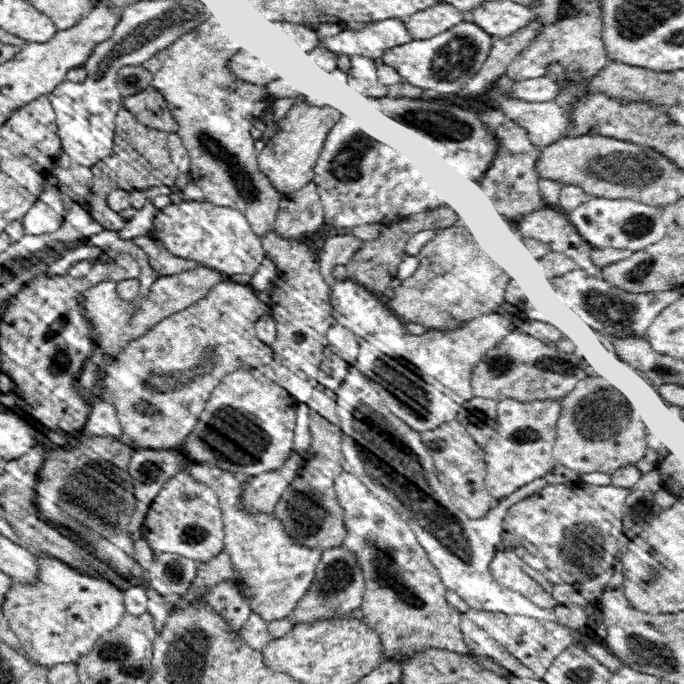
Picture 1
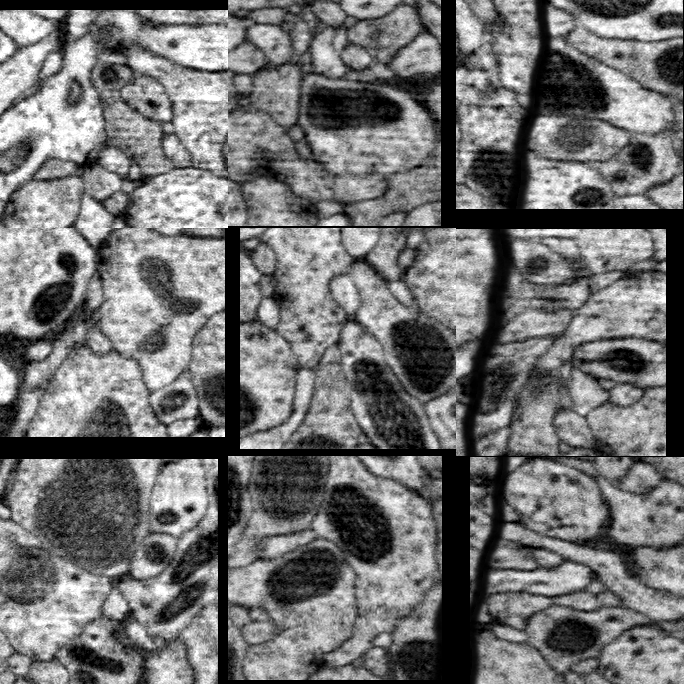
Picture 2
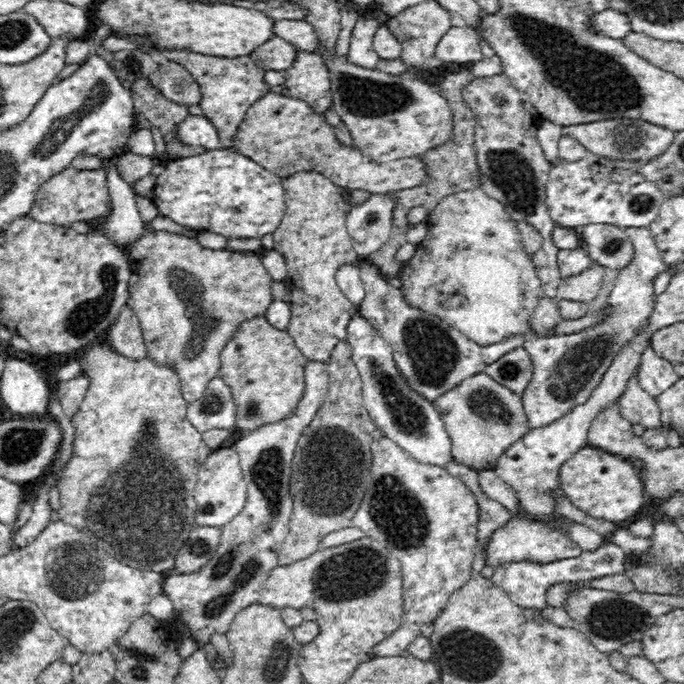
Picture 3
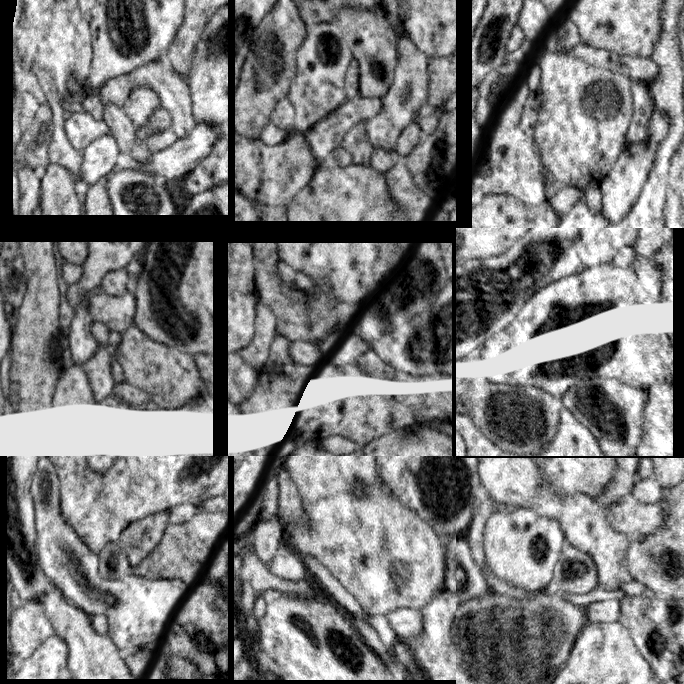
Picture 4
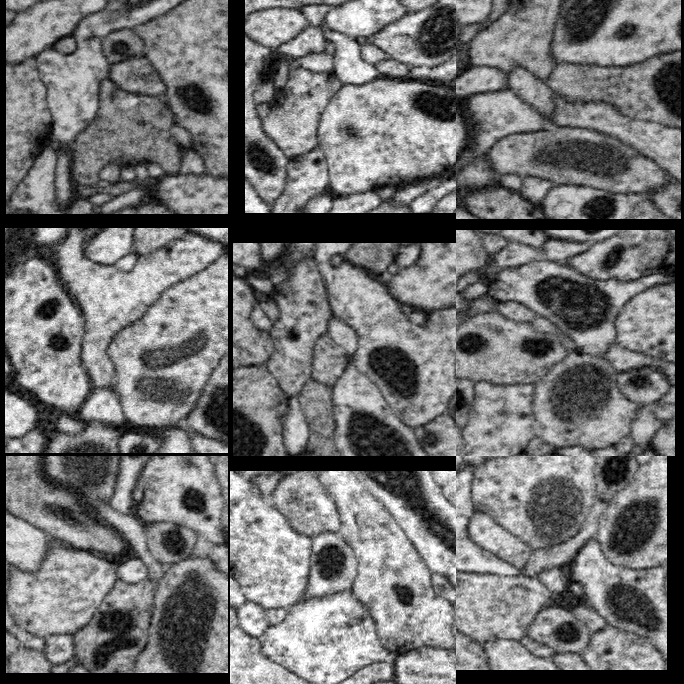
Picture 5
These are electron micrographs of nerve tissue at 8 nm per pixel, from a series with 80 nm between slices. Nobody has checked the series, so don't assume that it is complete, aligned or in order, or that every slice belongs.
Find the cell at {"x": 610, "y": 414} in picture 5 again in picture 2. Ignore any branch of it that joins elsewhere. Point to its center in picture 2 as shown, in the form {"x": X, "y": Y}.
{"x": 533, "y": 431}

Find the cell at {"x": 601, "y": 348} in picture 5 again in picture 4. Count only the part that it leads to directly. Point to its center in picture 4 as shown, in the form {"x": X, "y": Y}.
{"x": 399, "y": 106}

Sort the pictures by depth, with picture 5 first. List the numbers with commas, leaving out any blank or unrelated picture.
5, 1, 4, 2, 3

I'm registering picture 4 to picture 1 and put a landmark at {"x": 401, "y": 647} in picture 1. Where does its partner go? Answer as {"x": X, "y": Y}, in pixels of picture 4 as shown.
{"x": 666, "y": 346}

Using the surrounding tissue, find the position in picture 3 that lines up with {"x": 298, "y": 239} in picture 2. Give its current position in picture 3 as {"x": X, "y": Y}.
{"x": 312, "y": 237}

